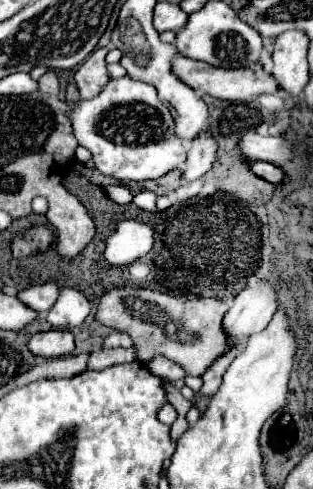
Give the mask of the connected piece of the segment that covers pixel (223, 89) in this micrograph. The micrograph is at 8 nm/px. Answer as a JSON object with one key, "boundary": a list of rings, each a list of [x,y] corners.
{"boundary":[[[180,56],[180,58],[174,60],[172,68],[174,68],[176,76],[182,82],[186,82],[190,88],[200,90],[202,94],[210,94],[214,98],[222,98],[222,100],[254,100],[260,94],[280,90],[274,76],[264,72],[262,64],[254,64],[254,68],[234,68],[234,70],[230,70],[230,68],[216,68],[216,66],[210,66],[206,62],[198,62],[198,60]]]}

